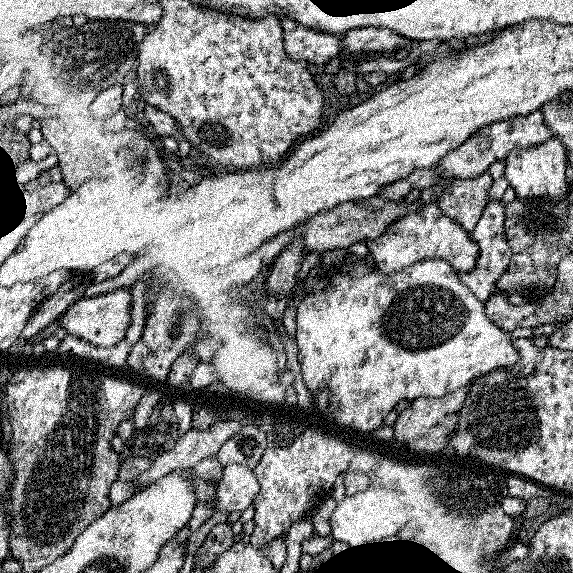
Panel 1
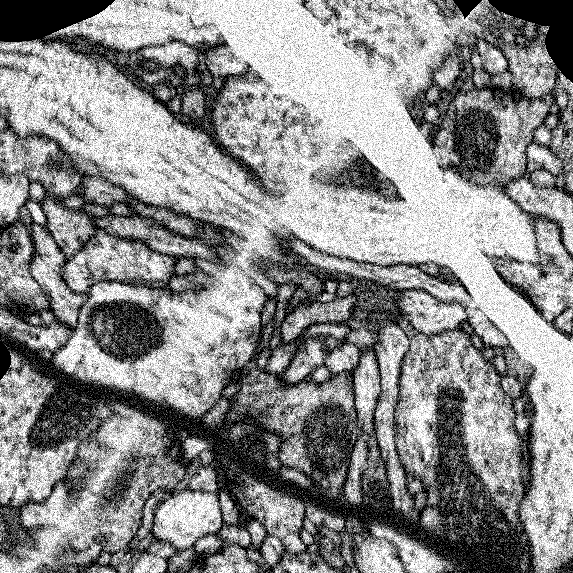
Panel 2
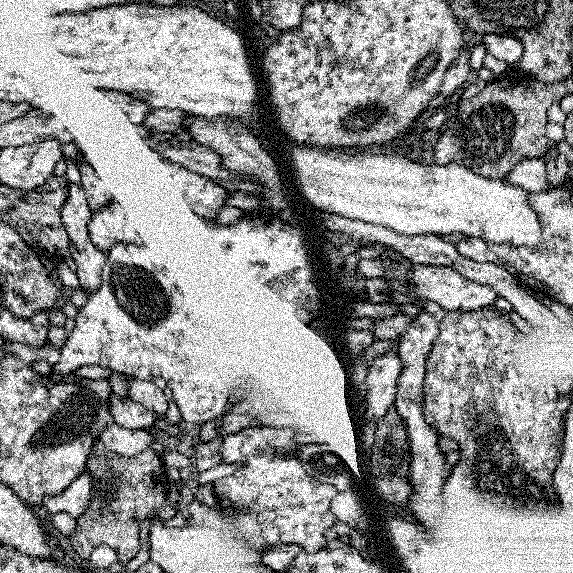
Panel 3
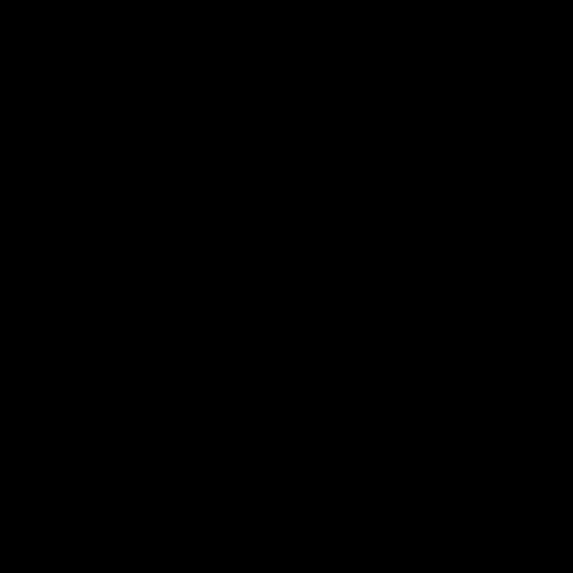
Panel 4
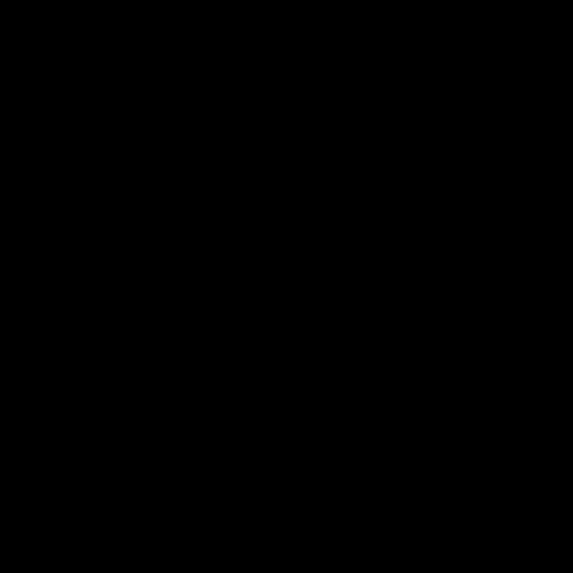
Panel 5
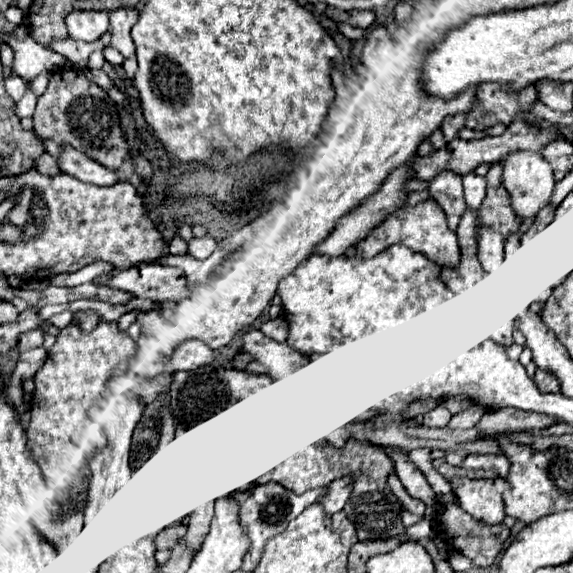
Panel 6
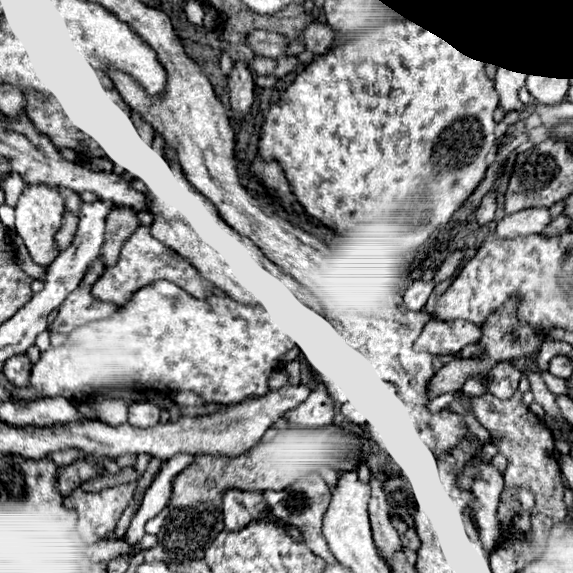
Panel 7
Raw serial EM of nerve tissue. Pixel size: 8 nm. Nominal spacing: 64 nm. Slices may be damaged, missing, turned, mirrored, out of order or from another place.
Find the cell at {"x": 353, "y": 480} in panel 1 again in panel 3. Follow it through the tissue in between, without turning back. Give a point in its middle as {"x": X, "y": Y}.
{"x": 194, "y": 515}

